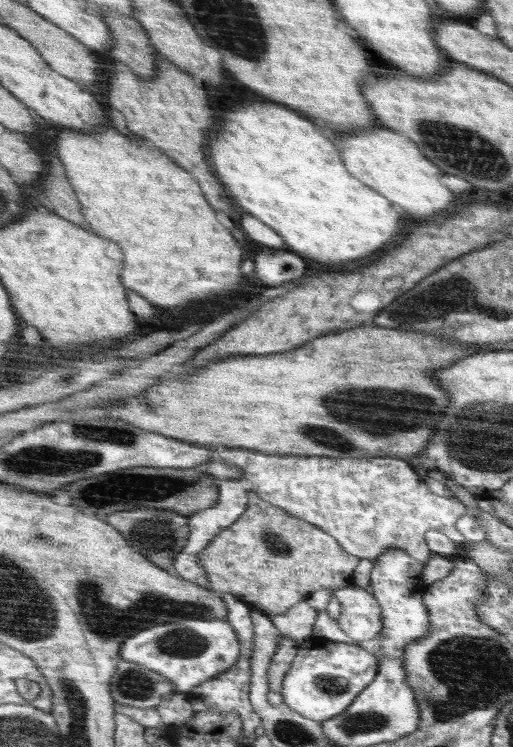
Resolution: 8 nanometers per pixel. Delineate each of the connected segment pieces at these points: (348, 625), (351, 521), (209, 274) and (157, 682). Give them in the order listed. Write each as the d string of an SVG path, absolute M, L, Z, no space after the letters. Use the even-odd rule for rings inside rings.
M338 589L333 596L340 602L338 626L351 640L356 643L364 642L379 634L382 629L382 610L373 594L353 589Z
M219 448L216 449L215 459L244 471L242 482L248 488L252 488L258 497L284 509L294 517L320 526L324 532L332 535L348 554L361 559L374 560L382 556L386 550L398 548L406 552L410 558L427 563L432 554L425 539L428 530L438 530L458 545L464 544L466 540L456 528L456 521L464 515L466 506L457 498L432 493L426 481L414 472L415 469L398 458L356 460L356 458L296 456L261 453L252 449Z
M112 126L86 134L57 127L54 134L58 158L77 192L86 222L92 222L89 228L118 244L120 250L124 250L124 258L128 258L128 270L124 270L124 286L128 286L128 290L144 296L156 306L178 308L206 296L228 296L242 286L240 246L218 222L196 180L176 166L169 156L154 154L155 147L147 141L144 144L142 136L140 140L136 134L130 138Z
M126 660L118 664L110 690L111 698L119 706L141 709L158 707L162 696L177 693L175 685L166 676Z

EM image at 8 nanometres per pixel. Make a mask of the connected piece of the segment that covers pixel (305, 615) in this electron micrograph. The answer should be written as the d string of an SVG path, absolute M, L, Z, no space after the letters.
M303 599L302 602L296 602L292 608L288 608L286 614L262 613L272 619L272 622L284 638L298 642L305 640L311 635L317 614L316 609L310 607L306 599Z

